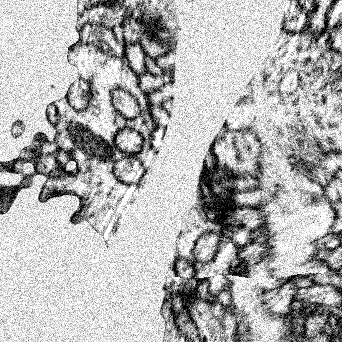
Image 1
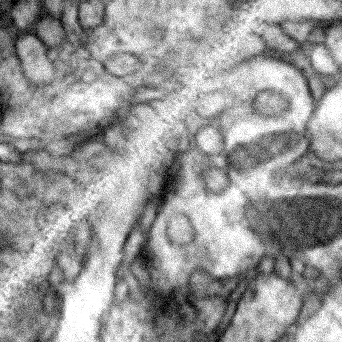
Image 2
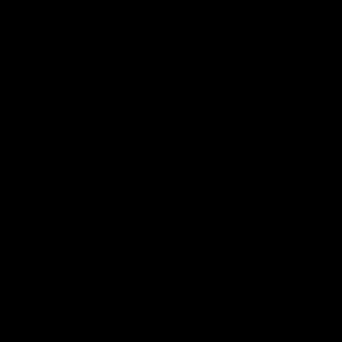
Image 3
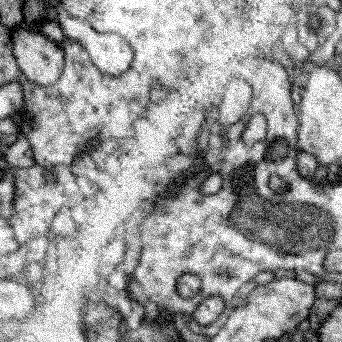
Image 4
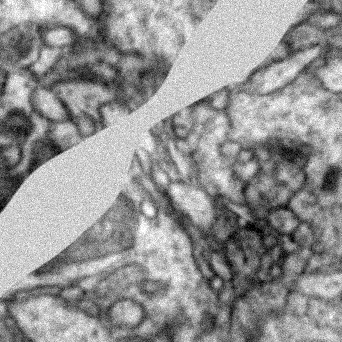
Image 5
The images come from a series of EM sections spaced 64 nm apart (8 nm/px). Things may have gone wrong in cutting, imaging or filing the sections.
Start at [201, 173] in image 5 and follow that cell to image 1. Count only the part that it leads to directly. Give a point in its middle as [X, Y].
[235, 151]

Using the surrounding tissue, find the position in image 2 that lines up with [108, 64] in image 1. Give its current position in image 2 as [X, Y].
[226, 74]

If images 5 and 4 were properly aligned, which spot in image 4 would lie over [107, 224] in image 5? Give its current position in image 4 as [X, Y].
[254, 199]

